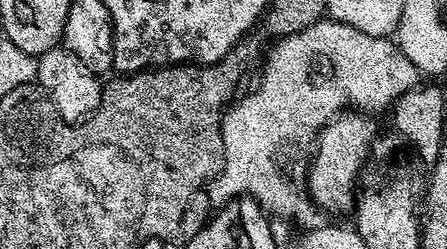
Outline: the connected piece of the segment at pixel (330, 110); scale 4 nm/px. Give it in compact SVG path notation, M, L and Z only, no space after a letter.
M331 17L322 18L298 33L277 40L276 48L267 52L268 60L267 55L263 60L264 72L260 75L256 91L250 92L245 99L237 98L220 118L224 167L220 175L208 183L206 190L213 208L219 209L233 199L247 197L256 200L260 210L269 216L277 215L288 223L297 223L301 232L307 233L329 226L329 212L321 211L303 190L300 192L284 176L280 168L280 154L287 147L304 147L308 142L309 146L319 136L320 128L345 109L363 109L372 113L375 108L389 108L400 96L421 86L422 74L391 38L370 36Z

